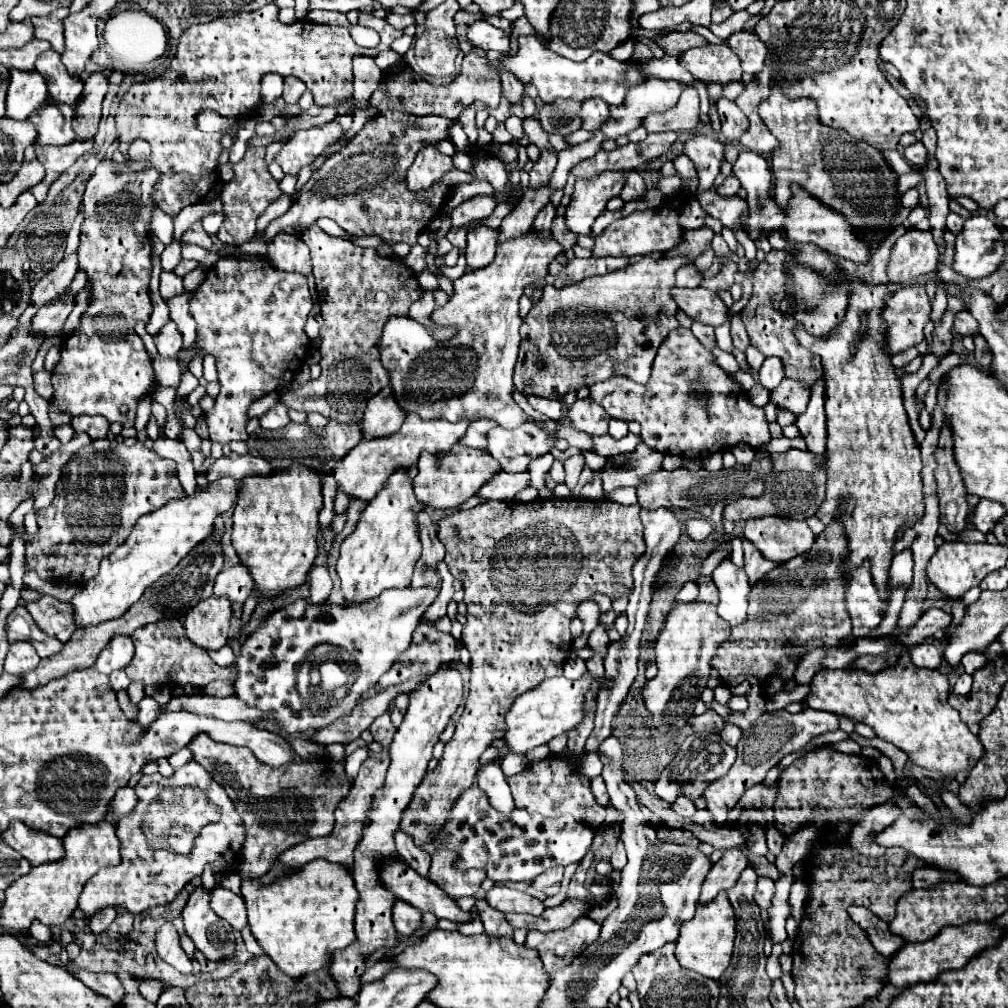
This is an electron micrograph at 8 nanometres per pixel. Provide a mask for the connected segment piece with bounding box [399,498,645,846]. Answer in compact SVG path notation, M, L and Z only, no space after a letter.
M539 498L535 502L483 502L471 510L461 510L439 520L439 538L447 548L445 562L455 578L463 582L467 604L467 622L463 626L463 646L473 658L471 688L465 710L457 720L451 742L445 744L445 752L433 772L427 772L425 780L417 786L413 800L403 810L399 830L409 834L417 846L429 842L433 824L445 822L445 810L457 798L461 788L469 788L475 780L479 756L485 748L505 736L505 716L515 698L527 688L537 686L549 676L563 674L563 662L571 650L569 622L577 614L577 604L589 600L593 592L607 594L609 598L629 596L633 580L629 580L629 564L641 556L643 528L639 520L639 508L623 506L611 500L587 500L587 498Z

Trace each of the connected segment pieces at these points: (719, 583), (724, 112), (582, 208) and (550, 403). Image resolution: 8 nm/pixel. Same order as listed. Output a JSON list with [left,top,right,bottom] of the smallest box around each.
[[711,558,751,626],[717,98,749,142],[565,172,623,234],[525,394,561,420]]

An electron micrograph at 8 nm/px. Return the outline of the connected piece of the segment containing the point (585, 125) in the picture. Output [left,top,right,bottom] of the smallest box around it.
[579,98,609,132]

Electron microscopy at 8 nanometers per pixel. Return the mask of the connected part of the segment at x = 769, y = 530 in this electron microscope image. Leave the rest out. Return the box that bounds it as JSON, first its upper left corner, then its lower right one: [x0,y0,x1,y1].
[745,516,815,562]

